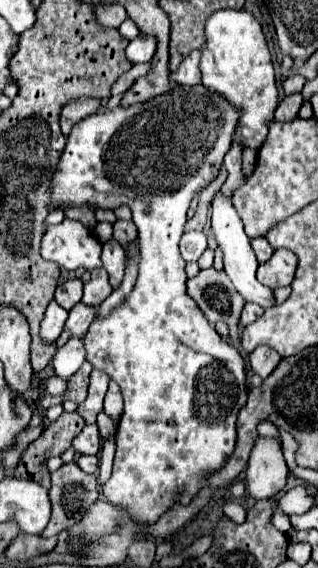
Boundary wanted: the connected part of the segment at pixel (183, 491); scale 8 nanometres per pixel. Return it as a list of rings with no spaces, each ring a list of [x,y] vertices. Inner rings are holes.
[[[201,84],[175,86],[175,90],[155,96],[145,104],[117,106],[77,122],[67,136],[57,172],[53,174],[51,210],[69,206],[67,196],[79,184],[105,194],[123,194],[153,208],[151,216],[139,220],[139,278],[131,294],[109,316],[97,316],[83,338],[87,362],[97,370],[105,370],[119,384],[125,402],[115,433],[113,474],[103,486],[103,496],[111,504],[125,508],[139,524],[157,522],[175,502],[189,504],[197,496],[197,490],[205,488],[205,476],[225,464],[237,442],[235,422],[247,400],[245,360],[237,348],[217,334],[187,294],[185,260],[179,254],[179,238],[189,204],[217,176],[223,156],[231,148],[237,120],[239,112],[223,96],[217,96],[217,92],[209,92]]]

